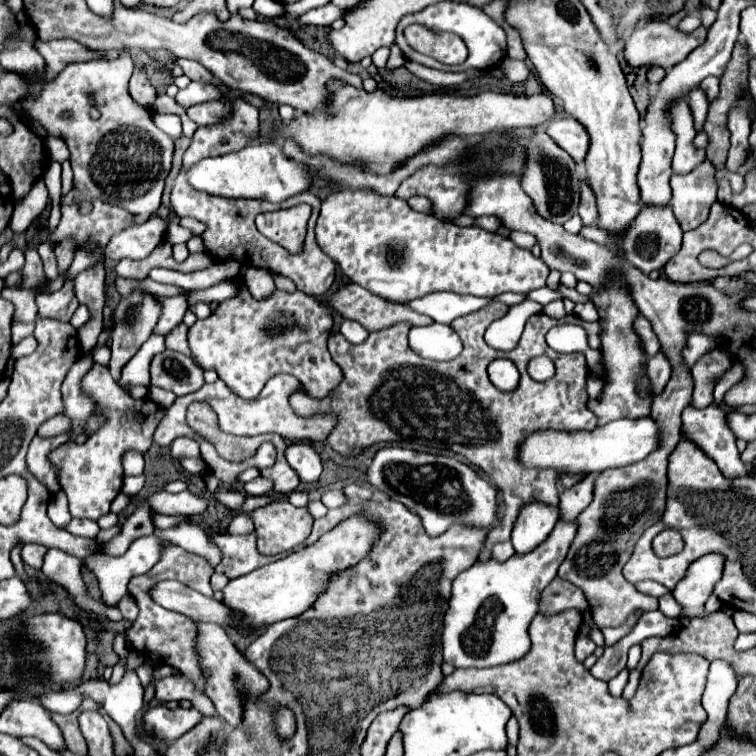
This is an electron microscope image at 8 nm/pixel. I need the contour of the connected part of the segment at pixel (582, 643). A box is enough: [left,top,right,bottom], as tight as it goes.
[576,638,594,662]

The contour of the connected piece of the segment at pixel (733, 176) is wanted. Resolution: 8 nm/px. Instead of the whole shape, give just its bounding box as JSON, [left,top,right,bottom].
[715,169,744,192]

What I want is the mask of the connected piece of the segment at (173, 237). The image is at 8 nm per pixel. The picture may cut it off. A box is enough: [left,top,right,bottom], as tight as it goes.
[165,222,193,244]

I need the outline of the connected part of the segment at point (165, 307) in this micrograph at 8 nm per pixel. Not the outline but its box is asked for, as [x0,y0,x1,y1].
[154,295,188,336]

